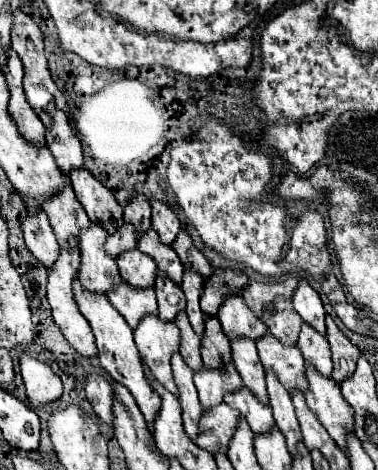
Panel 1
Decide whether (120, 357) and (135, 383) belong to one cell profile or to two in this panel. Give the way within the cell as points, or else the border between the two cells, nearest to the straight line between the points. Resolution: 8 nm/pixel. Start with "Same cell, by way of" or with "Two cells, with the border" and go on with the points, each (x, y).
Same cell, by way of (127, 373)

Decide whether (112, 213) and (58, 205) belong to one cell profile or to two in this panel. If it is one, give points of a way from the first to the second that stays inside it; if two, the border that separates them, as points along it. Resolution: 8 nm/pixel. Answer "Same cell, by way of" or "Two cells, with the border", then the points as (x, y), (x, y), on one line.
Two cells, with the border (69, 175), (74, 193), (77, 195), (78, 201), (84, 207), (86, 215), (88, 215), (93, 224)

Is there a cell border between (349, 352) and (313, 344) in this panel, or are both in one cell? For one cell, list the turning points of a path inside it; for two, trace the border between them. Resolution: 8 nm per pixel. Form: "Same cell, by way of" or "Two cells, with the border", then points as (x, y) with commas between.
Two cells, with the border (325, 336), (325, 338), (328, 340), (331, 349), (331, 358), (333, 359), (333, 371), (331, 374), (331, 378)

